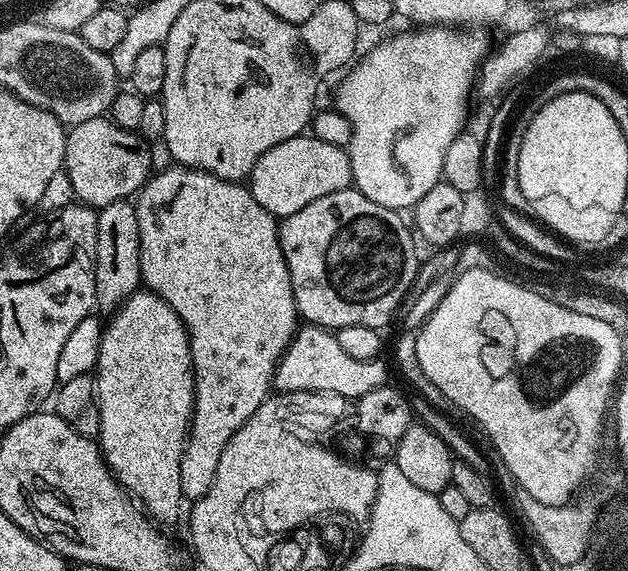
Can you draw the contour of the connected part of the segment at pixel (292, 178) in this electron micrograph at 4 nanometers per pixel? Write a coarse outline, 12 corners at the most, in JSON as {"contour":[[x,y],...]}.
{"contour":[[314,134],[261,154],[249,187],[282,218],[352,187],[346,147]]}

